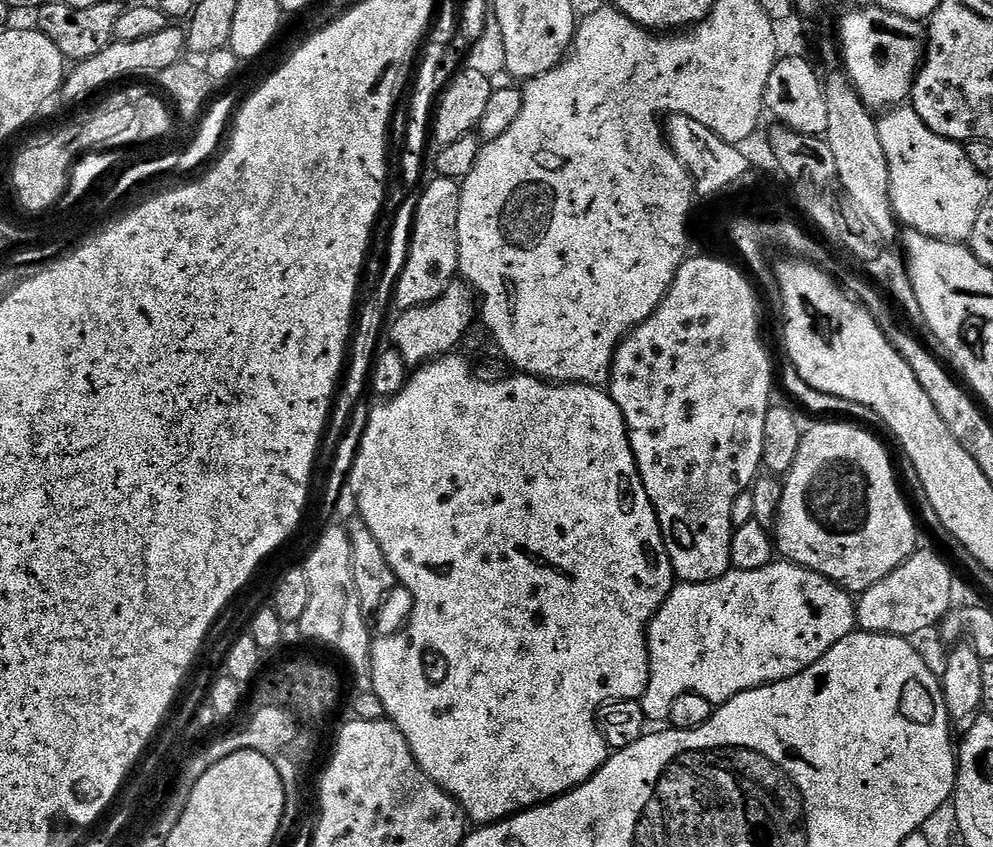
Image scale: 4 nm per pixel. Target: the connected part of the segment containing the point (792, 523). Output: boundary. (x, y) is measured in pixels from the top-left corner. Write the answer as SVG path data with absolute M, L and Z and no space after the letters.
M852 422L816 424L803 433L797 461L783 481L778 535L774 544L785 561L822 574L849 594L865 592L870 586L882 582L898 566L918 550L916 520L900 493L896 472L888 452L868 432L855 428Z

